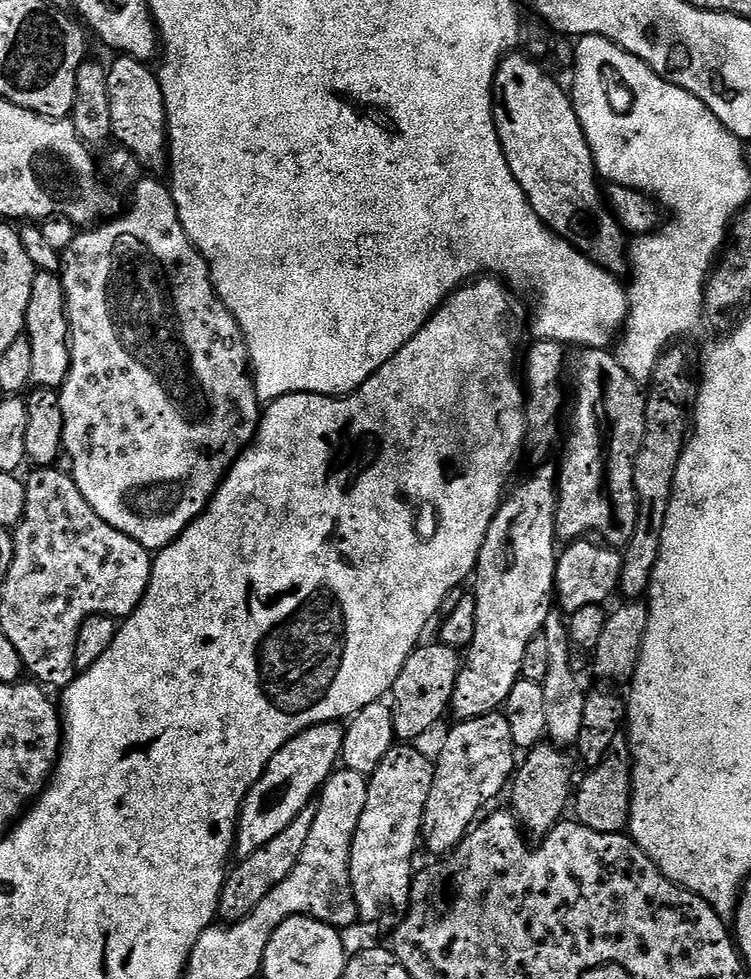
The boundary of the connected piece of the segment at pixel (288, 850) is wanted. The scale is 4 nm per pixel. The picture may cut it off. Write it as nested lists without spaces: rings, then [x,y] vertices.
[[[308,804],[302,814],[298,814],[298,818],[294,818],[294,822],[290,822],[290,826],[282,830],[282,834],[278,834],[278,838],[270,838],[270,842],[266,842],[262,850],[254,850],[254,854],[243,857],[239,861],[240,865],[237,868],[235,865],[225,875],[218,913],[221,921],[233,924],[246,918],[246,914],[250,914],[254,906],[258,906],[258,902],[262,902],[262,898],[266,898],[266,894],[270,894],[270,890],[278,886],[278,882],[286,882],[290,870],[294,870],[298,857],[302,855],[306,841],[310,839],[310,826],[314,826],[315,817],[316,804]]]

